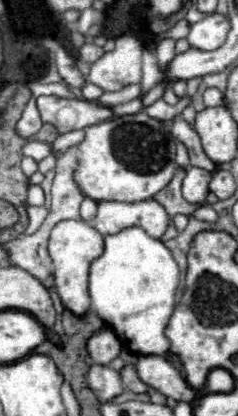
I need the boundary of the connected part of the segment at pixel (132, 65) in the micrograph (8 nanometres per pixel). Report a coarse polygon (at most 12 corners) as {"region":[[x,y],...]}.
{"region":[[134,35],[92,63],[88,81],[104,91],[140,83],[144,43]]}

